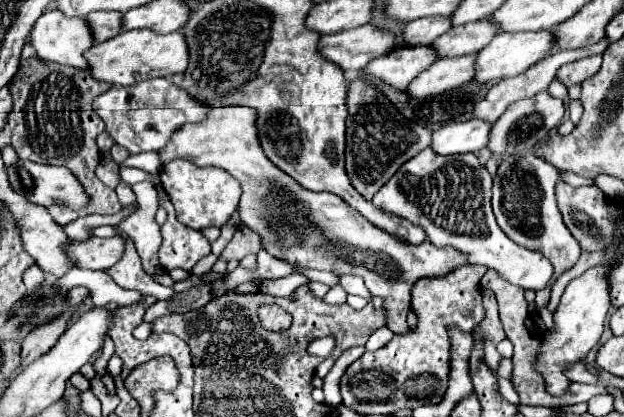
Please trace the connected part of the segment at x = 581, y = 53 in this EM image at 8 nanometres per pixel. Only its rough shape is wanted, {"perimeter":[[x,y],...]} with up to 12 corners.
{"perimeter":[[607,41],[559,51],[501,79],[473,117],[495,123],[511,103],[545,91],[561,65],[603,53]]}

